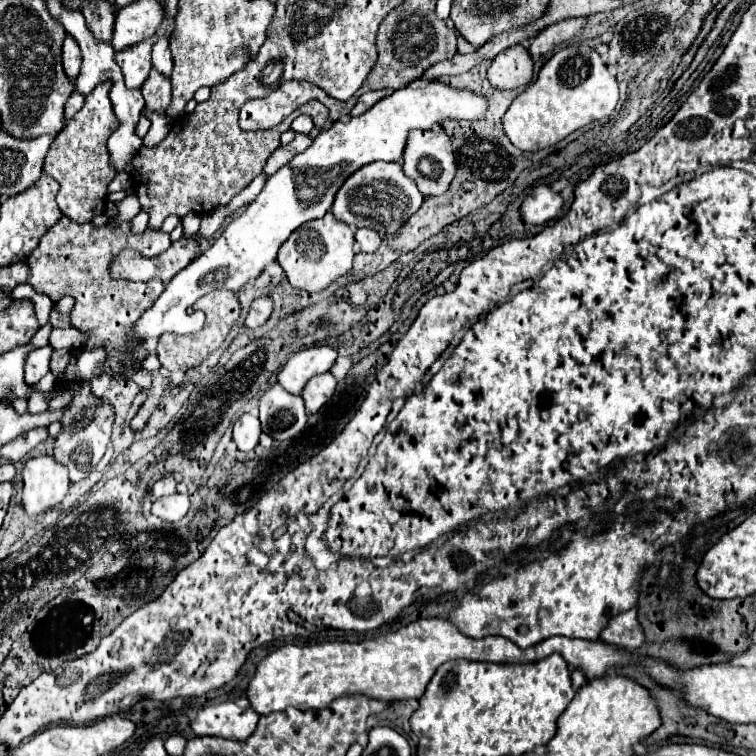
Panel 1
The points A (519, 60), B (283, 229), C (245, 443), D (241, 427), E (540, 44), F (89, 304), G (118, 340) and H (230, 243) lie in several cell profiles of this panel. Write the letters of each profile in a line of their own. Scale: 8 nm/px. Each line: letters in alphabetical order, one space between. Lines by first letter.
A
B H
C D
E
F G

